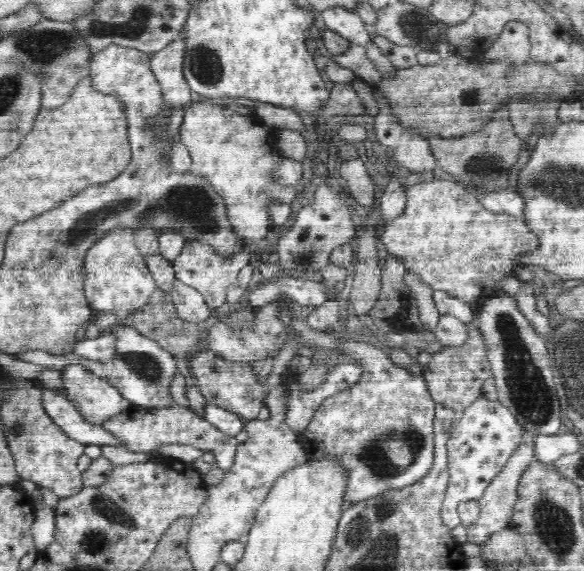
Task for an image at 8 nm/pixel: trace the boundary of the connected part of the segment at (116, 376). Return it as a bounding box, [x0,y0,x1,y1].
[17,324,178,408]

